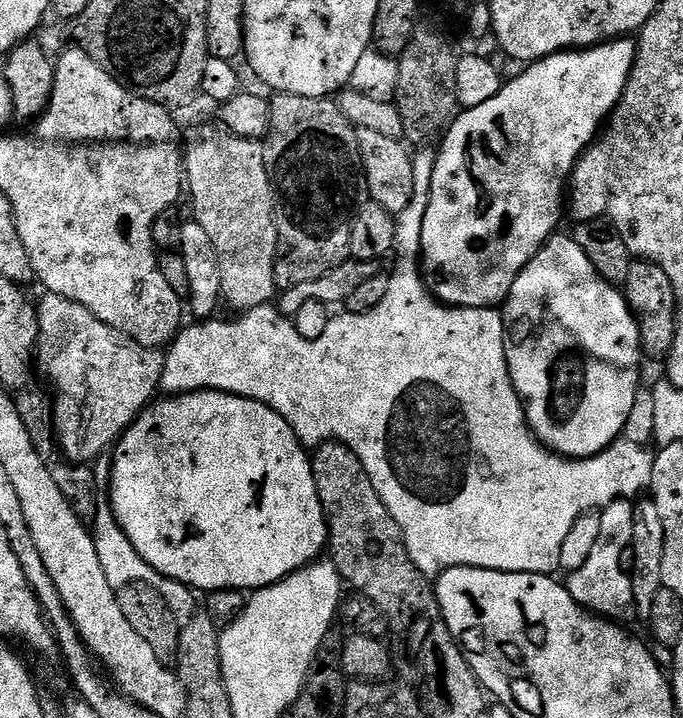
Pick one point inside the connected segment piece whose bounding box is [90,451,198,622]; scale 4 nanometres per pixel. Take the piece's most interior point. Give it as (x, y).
(122, 564)

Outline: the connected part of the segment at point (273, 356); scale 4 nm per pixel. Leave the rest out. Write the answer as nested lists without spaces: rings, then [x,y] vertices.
[[[424,146],[419,149],[412,157],[412,165],[414,166],[414,194],[410,198],[410,202],[406,206],[406,210],[402,210],[395,217],[396,222],[396,247],[394,249],[394,257],[396,256],[396,269],[391,269],[388,281],[390,286],[386,290],[386,298],[382,298],[382,302],[378,302],[378,306],[374,306],[374,310],[369,312],[348,312],[344,316],[333,315],[329,319],[326,326],[326,334],[322,334],[322,338],[314,338],[307,340],[302,338],[302,334],[298,334],[295,323],[289,317],[283,316],[279,307],[273,306],[271,303],[259,304],[257,308],[250,308],[239,313],[237,320],[220,320],[221,318],[209,318],[203,322],[192,322],[192,325],[181,327],[176,333],[175,340],[167,345],[166,355],[164,357],[164,369],[162,370],[162,378],[160,379],[160,388],[168,394],[179,394],[182,392],[229,392],[235,396],[245,396],[251,400],[262,402],[266,406],[270,406],[278,415],[280,415],[288,425],[294,430],[294,434],[300,439],[301,444],[305,449],[315,450],[322,444],[328,443],[329,440],[337,440],[340,444],[345,444],[350,450],[354,450],[354,454],[358,454],[358,462],[362,462],[362,466],[366,470],[366,474],[370,474],[370,482],[374,482],[374,490],[378,490],[378,498],[382,498],[382,502],[386,506],[386,510],[390,510],[390,514],[394,518],[394,522],[398,522],[400,533],[404,536],[404,545],[408,548],[410,558],[418,566],[418,570],[425,574],[439,574],[446,571],[448,568],[457,568],[458,566],[470,566],[471,568],[485,568],[486,570],[502,570],[503,572],[543,572],[552,574],[560,568],[560,555],[562,554],[562,542],[566,542],[566,534],[570,534],[570,530],[574,527],[574,522],[578,522],[580,516],[586,516],[593,510],[602,510],[610,502],[615,500],[623,500],[631,497],[633,494],[632,488],[628,483],[635,478],[635,468],[639,466],[641,449],[637,445],[629,443],[614,443],[610,445],[605,452],[598,453],[597,456],[588,456],[584,460],[574,460],[566,456],[560,456],[557,452],[550,452],[539,440],[536,439],[534,433],[530,430],[528,420],[524,417],[524,408],[520,405],[518,394],[512,385],[510,378],[510,370],[506,362],[506,346],[504,345],[504,317],[496,308],[453,308],[446,304],[441,304],[435,296],[432,295],[429,287],[424,282],[423,275],[420,270],[420,238],[422,228],[422,218],[426,216],[426,206],[430,196],[430,182],[434,174],[434,166],[436,165],[436,152],[430,147]]]

